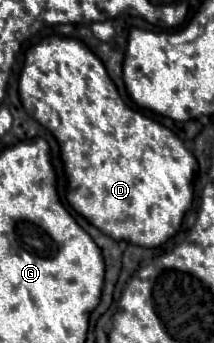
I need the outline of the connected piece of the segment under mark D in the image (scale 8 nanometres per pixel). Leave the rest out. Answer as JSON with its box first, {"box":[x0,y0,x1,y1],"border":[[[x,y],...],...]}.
{"box":[19,36,197,248],"border":[[[49,36],[35,44],[19,78],[19,98],[29,116],[43,124],[59,142],[67,176],[67,202],[103,234],[137,246],[155,248],[167,242],[179,228],[193,202],[193,176],[197,160],[185,144],[163,124],[131,110],[117,94],[103,62],[75,38]]]}

